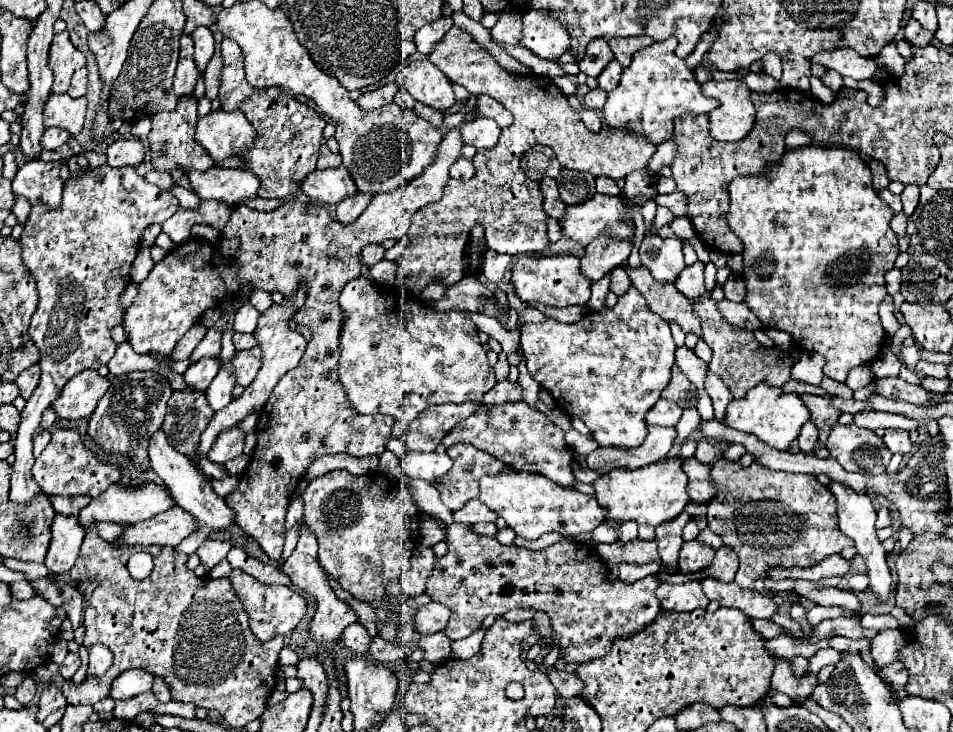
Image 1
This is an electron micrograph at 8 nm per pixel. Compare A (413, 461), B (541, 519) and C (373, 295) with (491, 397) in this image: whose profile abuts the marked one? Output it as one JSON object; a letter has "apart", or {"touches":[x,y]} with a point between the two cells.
{"A":"apart","B":"apart","C":{"touches":[488,390]}}

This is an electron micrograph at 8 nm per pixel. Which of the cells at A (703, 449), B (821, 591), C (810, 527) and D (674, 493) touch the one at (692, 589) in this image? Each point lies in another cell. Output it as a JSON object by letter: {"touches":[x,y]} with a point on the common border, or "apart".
{"A":"apart","B":"apart","C":"apart","D":"apart"}

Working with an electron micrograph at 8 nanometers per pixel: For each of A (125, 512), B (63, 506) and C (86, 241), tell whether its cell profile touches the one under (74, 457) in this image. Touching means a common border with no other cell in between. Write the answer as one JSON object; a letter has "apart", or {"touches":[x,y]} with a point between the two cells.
{"A":{"touches":[106,489]},"B":{"touches":[72,495]},"C":{"touches":[32,476]}}

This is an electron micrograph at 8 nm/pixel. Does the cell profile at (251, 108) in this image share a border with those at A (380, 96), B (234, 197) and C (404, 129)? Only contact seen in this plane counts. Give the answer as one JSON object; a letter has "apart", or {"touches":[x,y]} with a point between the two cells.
{"A":"apart","B":{"touches":[258,178]},"C":{"touches":[244,71]}}

